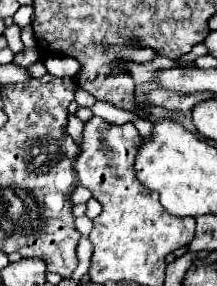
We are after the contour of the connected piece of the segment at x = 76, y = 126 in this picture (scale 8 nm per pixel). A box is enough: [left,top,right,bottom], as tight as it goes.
[66,114,82,142]

